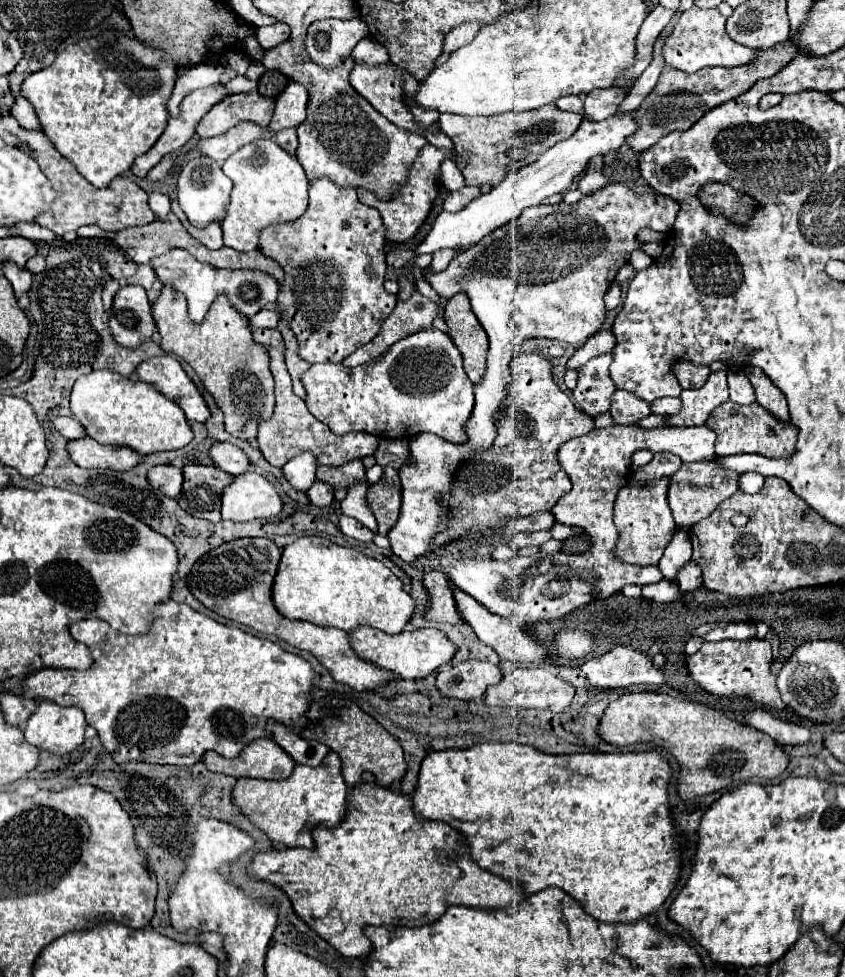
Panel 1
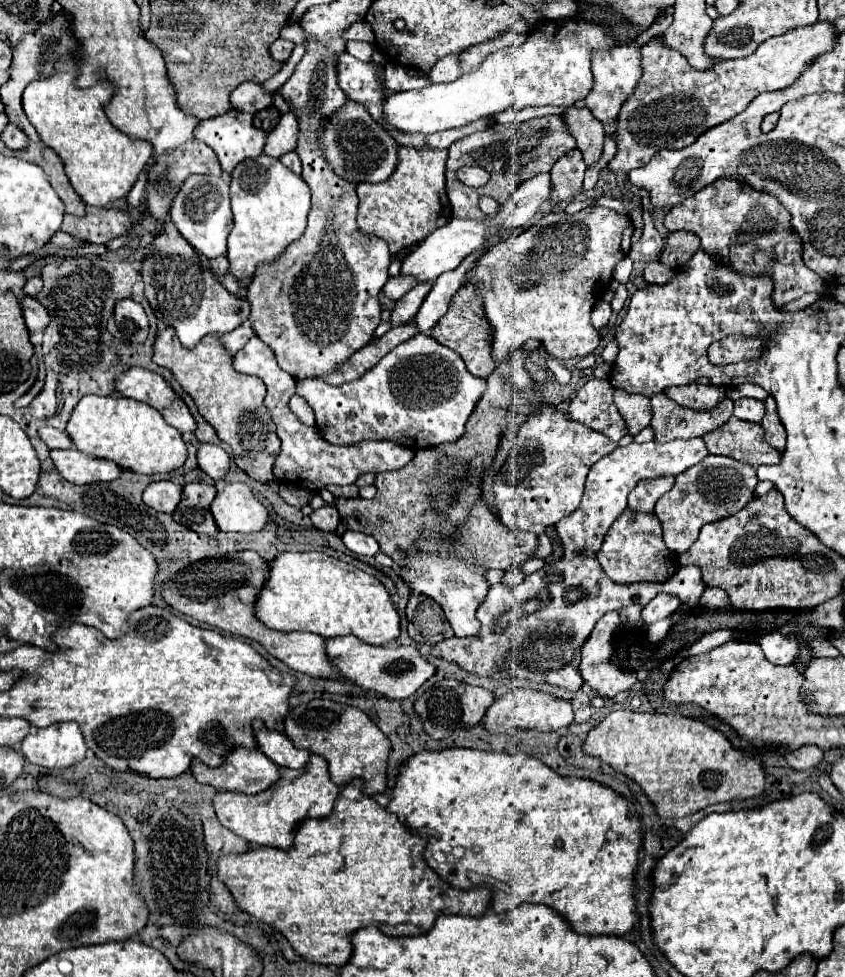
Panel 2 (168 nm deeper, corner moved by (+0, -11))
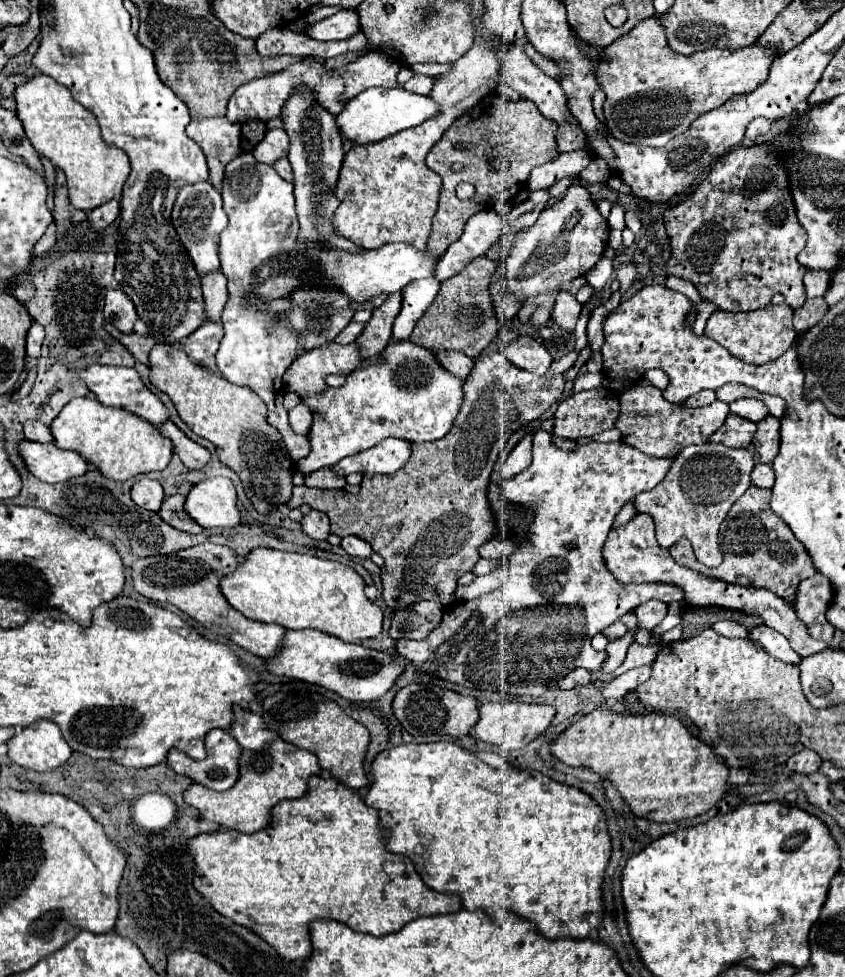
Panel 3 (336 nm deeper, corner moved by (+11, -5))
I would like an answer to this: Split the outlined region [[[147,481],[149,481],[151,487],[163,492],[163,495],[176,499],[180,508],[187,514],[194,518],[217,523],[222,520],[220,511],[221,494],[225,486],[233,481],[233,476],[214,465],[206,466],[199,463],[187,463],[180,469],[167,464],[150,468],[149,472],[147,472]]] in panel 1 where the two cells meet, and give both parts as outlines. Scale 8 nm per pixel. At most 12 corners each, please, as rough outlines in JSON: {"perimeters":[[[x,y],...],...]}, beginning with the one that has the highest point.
{"perimeters":[[[214,465],[182,468],[180,508],[222,520],[220,497],[233,476]],[[170,464],[147,472],[151,487],[176,499],[182,490],[182,469]]]}

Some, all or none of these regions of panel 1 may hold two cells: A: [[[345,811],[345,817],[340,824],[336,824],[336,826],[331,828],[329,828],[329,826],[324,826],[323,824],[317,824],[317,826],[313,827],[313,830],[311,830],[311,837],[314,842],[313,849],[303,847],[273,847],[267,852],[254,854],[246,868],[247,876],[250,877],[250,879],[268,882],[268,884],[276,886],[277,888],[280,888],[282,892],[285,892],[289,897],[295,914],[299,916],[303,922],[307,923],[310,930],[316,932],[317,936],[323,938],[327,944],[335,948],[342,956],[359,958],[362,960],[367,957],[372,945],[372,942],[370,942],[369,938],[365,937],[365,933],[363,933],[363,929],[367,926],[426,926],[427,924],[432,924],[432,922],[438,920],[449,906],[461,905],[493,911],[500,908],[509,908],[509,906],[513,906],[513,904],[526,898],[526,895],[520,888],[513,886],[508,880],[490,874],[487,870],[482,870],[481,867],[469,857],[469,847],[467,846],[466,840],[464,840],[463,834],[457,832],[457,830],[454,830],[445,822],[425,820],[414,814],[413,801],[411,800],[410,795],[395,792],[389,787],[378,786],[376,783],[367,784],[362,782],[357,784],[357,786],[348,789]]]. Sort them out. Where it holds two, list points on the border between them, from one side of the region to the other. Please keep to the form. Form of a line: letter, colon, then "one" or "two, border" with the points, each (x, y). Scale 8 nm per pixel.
A: one

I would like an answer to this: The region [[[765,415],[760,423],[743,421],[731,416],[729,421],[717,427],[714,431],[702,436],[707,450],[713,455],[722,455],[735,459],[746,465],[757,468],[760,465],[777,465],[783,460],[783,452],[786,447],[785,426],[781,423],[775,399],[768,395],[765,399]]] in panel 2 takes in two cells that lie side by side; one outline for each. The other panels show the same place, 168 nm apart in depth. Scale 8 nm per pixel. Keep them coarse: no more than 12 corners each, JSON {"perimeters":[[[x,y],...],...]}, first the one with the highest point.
{"perimeters":[[[768,395],[764,402],[765,440],[784,452],[785,426],[778,415],[776,401]],[[731,416],[702,436],[707,450],[757,468],[783,452],[760,423]]]}

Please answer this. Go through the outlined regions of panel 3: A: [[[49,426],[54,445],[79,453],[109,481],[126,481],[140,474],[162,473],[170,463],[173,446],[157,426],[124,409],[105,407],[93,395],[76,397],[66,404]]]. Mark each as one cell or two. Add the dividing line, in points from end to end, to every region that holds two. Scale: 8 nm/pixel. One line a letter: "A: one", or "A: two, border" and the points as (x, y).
A: one

